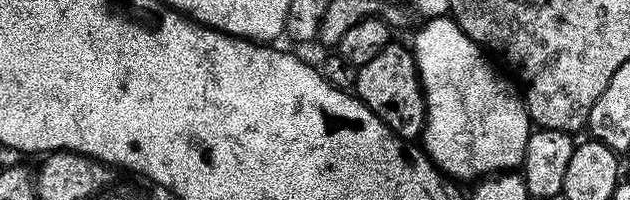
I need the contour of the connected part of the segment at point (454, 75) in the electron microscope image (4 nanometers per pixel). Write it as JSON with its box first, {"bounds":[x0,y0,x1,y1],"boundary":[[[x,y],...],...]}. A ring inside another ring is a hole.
{"bounds":[413,16,533,179],"boundary":[[[450,16],[432,17],[422,23],[424,25],[416,31],[413,44],[415,65],[419,68],[419,82],[423,85],[423,98],[427,104],[427,121],[423,124],[421,134],[422,152],[448,178],[483,179],[496,171],[518,170],[523,164],[527,140],[533,132],[522,96],[514,93],[495,74],[494,67],[487,62],[488,54],[476,41],[469,39],[469,35],[465,35],[465,31],[461,31],[461,27]]]}

